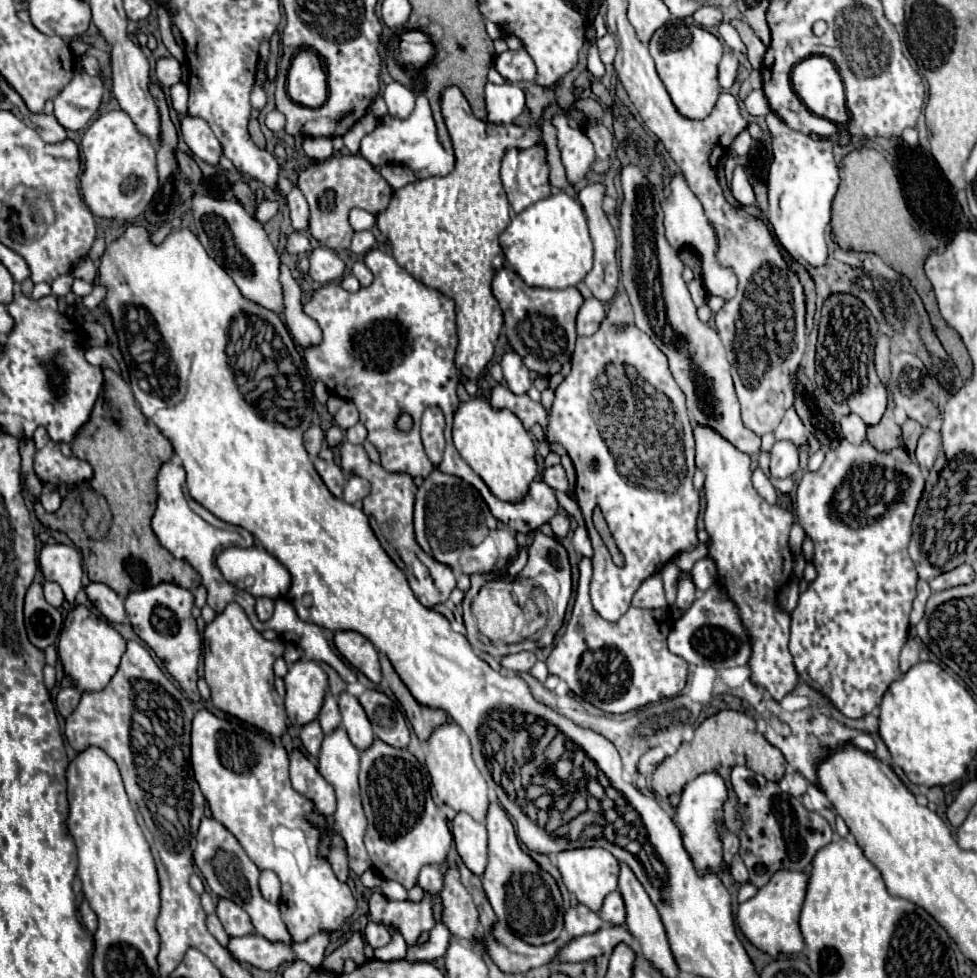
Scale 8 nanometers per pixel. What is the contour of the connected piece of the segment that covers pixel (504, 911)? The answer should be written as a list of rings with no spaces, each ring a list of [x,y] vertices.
[[[496,799],[490,801],[486,827],[488,827],[488,865],[482,875],[482,885],[498,917],[498,923],[526,943],[542,945],[558,939],[564,929],[564,919],[562,919],[564,907],[554,877],[548,871],[544,871],[520,847],[516,829]]]

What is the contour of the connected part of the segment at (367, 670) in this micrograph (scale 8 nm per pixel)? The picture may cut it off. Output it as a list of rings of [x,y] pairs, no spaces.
[[[336,631],[334,645],[342,653],[342,657],[348,659],[350,665],[362,671],[372,683],[380,683],[382,673],[378,663],[378,651],[364,635],[356,631]]]

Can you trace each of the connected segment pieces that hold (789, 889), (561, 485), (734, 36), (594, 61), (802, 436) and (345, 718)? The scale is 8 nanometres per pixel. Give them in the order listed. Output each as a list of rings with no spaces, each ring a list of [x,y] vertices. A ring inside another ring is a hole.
[[[778,871],[778,875],[774,875],[774,879],[770,879],[770,883],[760,887],[752,899],[740,903],[736,921],[738,921],[738,927],[744,933],[744,937],[754,947],[768,953],[770,957],[776,957],[780,953],[784,953],[784,955],[802,953],[804,939],[802,939],[800,927],[798,927],[798,915],[800,915],[802,901],[806,895],[806,885],[808,885],[806,873]]]
[[[554,465],[554,467],[548,467],[546,473],[544,473],[544,481],[554,487],[554,489],[560,489],[560,491],[566,493],[569,492],[569,483],[566,477],[566,472],[562,469],[562,465]]]
[[[720,23],[718,25],[718,29],[720,29],[720,37],[726,41],[726,45],[728,47],[732,47],[732,49],[736,49],[736,51],[742,51],[744,53],[744,43],[740,41],[740,37],[738,37],[738,31],[730,25],[730,23]]]
[[[590,45],[590,49],[588,49],[588,71],[590,71],[596,79],[600,79],[600,77],[604,75],[604,63],[602,63],[600,57],[598,57],[596,45]]]
[[[790,407],[790,409],[786,411],[786,415],[782,417],[782,421],[780,421],[780,425],[776,427],[774,435],[776,435],[776,439],[790,439],[790,441],[794,441],[796,445],[806,443],[806,429],[804,429],[804,425],[802,425],[798,413],[794,411],[794,407]]]
[[[342,691],[338,697],[338,707],[342,713],[342,725],[344,725],[350,741],[354,743],[354,747],[360,751],[370,747],[370,743],[374,741],[374,733],[372,733],[370,721],[366,719],[366,713],[362,711],[362,705],[358,703],[358,699],[354,695]]]

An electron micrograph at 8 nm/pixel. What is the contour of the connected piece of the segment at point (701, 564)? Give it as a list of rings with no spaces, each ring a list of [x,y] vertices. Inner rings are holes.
[[[706,555],[702,557],[700,561],[696,561],[696,565],[692,567],[690,571],[692,579],[694,579],[694,585],[698,591],[706,591],[710,585],[716,583],[718,579],[718,569],[716,569],[716,563]]]

